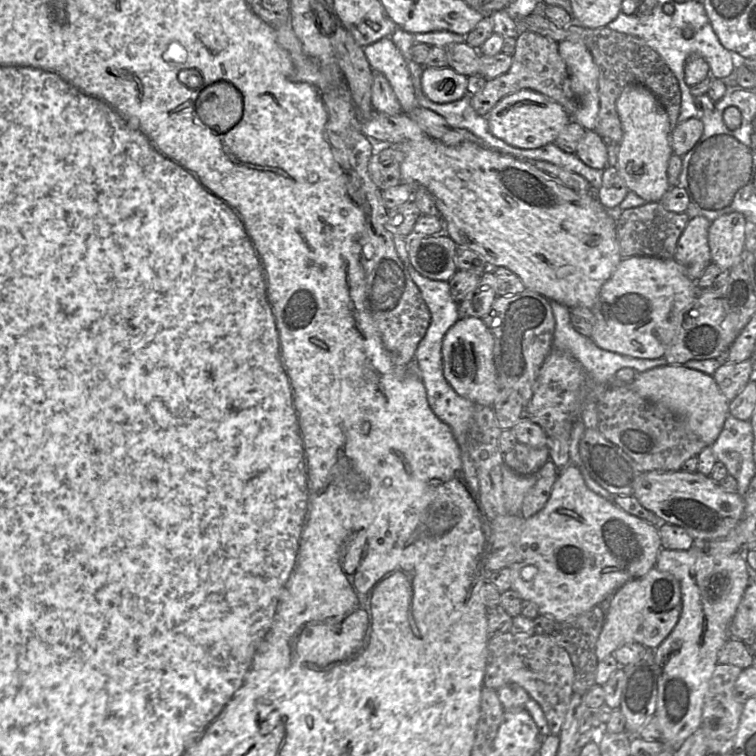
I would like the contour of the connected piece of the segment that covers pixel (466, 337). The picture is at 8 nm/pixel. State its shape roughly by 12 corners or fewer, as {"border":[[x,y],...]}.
{"border":[[459,318],[442,342],[443,375],[474,404],[500,392],[494,338]]}

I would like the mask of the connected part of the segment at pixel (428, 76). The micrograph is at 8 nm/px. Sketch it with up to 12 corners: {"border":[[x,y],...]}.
{"border":[[450,66],[424,67],[422,91],[436,103],[467,94],[468,77]]}

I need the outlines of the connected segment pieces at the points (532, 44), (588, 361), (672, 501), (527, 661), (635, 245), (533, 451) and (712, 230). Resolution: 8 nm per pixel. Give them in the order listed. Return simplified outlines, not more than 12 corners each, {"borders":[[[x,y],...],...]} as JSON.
{"borders":[[[520,31],[510,69],[471,96],[487,117],[521,89],[579,107],[558,43]],[[550,301],[553,349],[575,358],[595,387],[623,368],[641,373],[667,364],[601,349],[575,330],[570,309]],[[697,471],[643,472],[633,496],[695,543],[725,537],[743,496]],[[604,610],[489,639],[483,686],[520,685],[559,736],[595,684]],[[660,202],[617,212],[622,258],[672,259],[690,215]],[[517,442],[503,455],[515,473],[537,473],[549,460],[547,446]],[[739,212],[710,223],[711,260],[728,271],[743,260],[748,222]]]}

